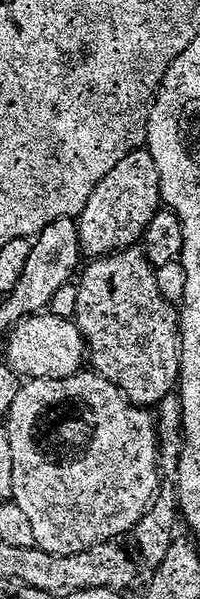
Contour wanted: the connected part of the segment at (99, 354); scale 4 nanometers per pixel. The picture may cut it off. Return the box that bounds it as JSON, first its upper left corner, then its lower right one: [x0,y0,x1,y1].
[75,247,180,407]

